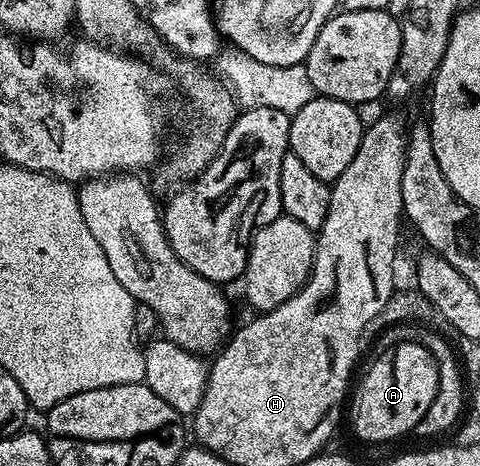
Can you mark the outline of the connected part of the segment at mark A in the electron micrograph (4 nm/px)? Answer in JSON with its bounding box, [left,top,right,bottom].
[354,341,438,442]

